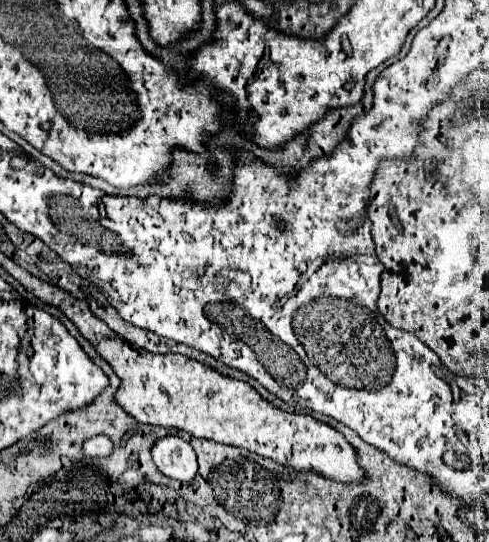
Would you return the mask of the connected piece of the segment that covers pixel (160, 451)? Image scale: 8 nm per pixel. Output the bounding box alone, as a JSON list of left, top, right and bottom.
[152,435,198,483]

